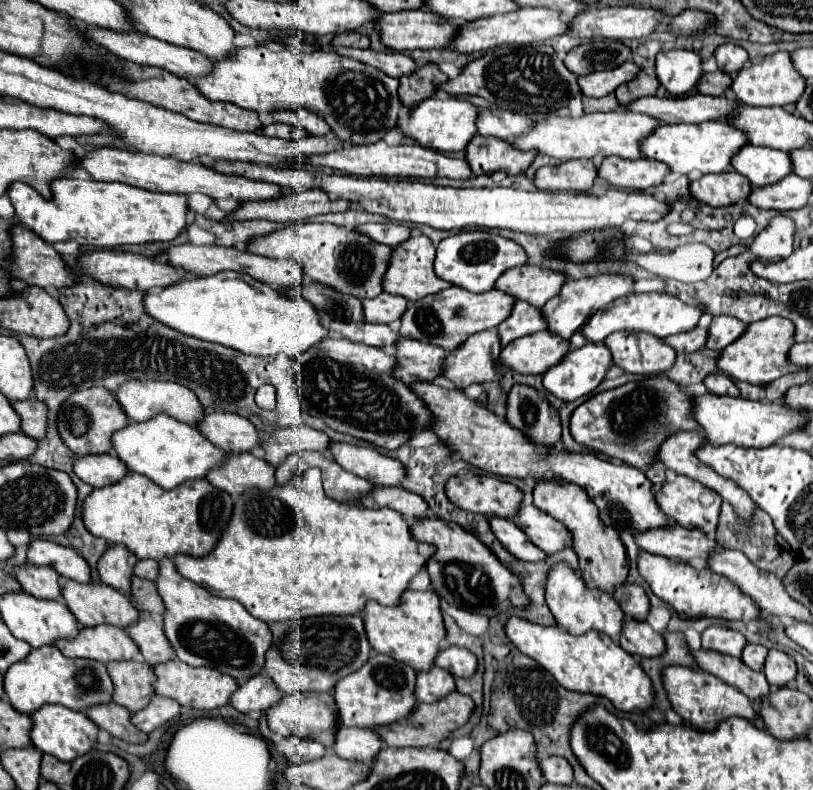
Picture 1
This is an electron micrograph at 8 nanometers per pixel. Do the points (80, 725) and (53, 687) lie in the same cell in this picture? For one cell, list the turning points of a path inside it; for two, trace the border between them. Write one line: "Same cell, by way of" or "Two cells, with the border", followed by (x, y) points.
Two cells, with the border (32, 717), (35, 712), (38, 712), (47, 704), (58, 704), (72, 711), (86, 712)

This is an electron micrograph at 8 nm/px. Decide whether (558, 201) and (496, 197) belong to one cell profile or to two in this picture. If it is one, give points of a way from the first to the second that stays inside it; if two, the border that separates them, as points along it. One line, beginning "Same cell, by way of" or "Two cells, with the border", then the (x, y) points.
Same cell, by way of (527, 199)

